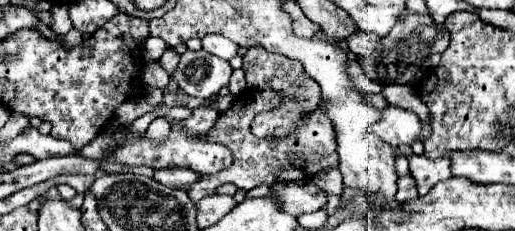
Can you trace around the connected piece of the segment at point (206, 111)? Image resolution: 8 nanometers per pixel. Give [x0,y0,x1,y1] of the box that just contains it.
[171,88,229,132]

